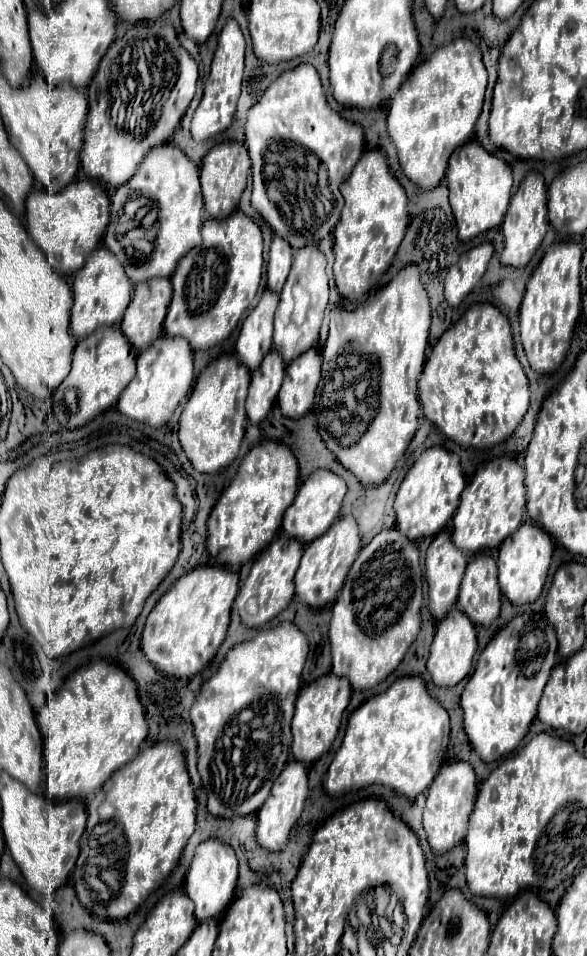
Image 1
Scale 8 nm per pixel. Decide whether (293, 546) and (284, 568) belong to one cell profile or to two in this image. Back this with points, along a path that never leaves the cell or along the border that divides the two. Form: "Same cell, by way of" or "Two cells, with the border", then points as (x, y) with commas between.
Same cell, by way of (293, 557)

